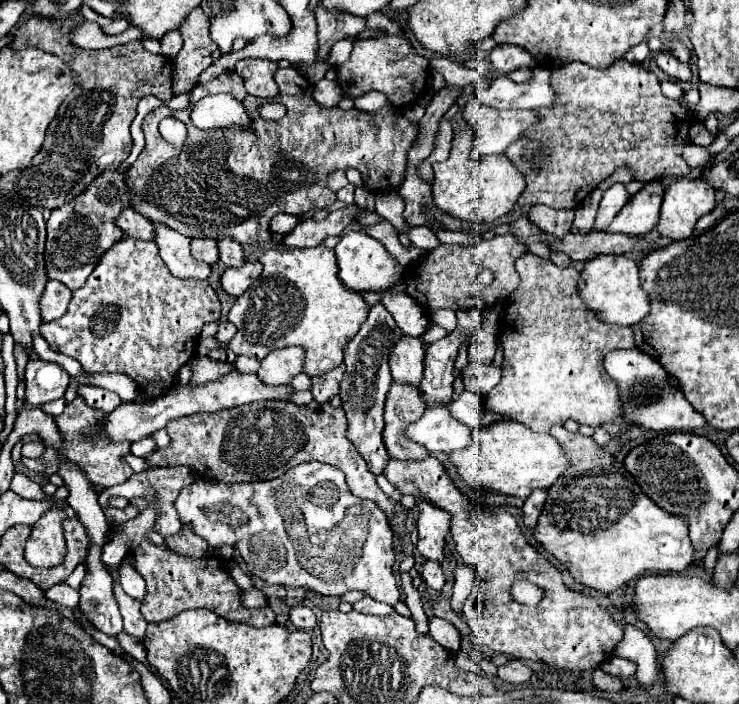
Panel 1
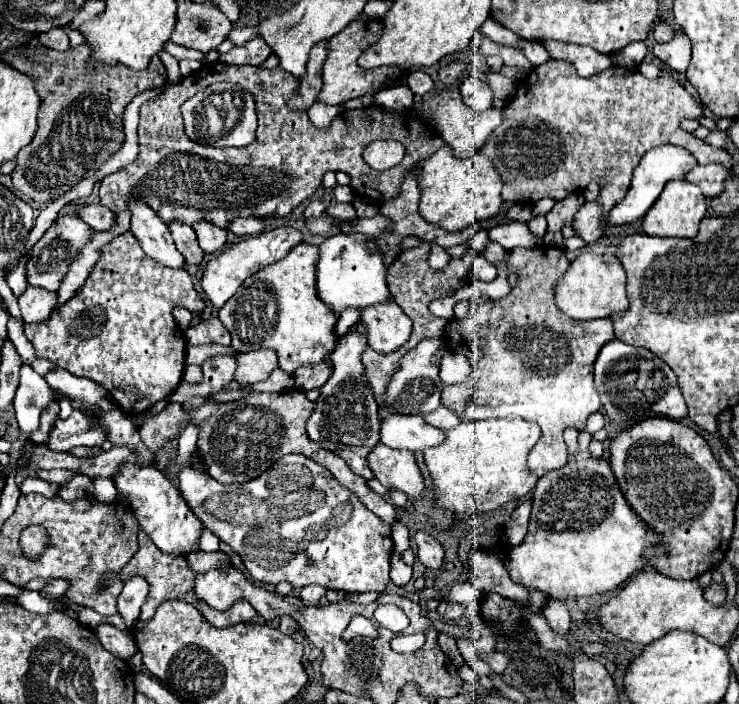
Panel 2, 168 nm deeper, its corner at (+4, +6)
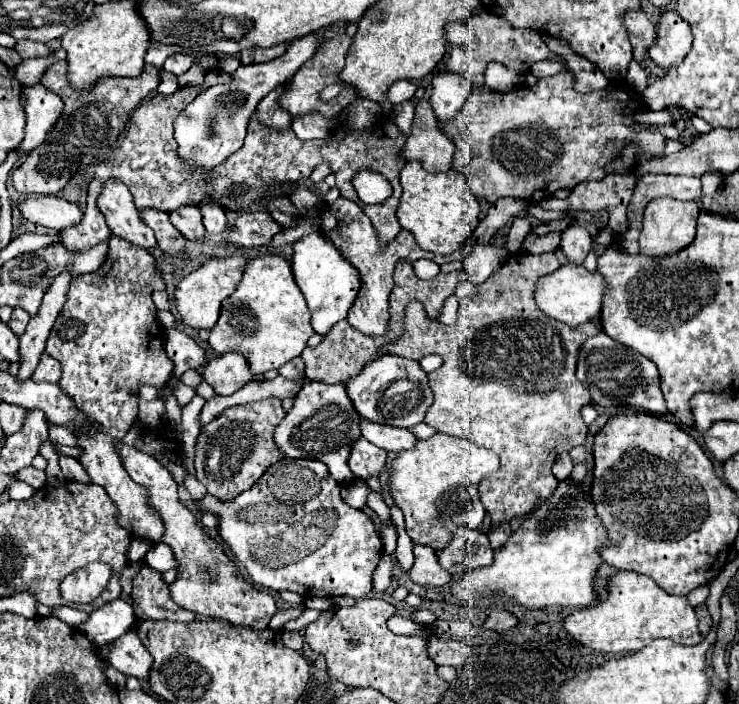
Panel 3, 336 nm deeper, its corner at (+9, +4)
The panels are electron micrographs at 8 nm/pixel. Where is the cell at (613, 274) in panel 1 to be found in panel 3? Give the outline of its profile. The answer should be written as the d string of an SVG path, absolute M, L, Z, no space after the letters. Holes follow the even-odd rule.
M565 264L565 266L559 266L555 272L539 278L539 282L535 284L533 298L539 310L543 310L543 314L547 314L549 318L569 326L579 326L599 316L601 298L605 292L603 282L605 280L597 272L587 272L583 266L575 266L575 264Z

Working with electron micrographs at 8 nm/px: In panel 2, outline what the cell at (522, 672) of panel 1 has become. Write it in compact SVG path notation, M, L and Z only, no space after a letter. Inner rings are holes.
M492 652L492 654L488 654L484 660L488 662L488 666L490 666L496 674L502 674L502 672L506 670L506 666L508 666L508 658L506 658L502 652Z

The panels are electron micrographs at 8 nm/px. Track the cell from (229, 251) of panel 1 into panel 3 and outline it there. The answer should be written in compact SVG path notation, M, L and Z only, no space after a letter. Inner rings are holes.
M181 206L179 210L173 210L169 214L169 220L187 240L197 242L207 234L207 230L201 224L201 214L197 206Z

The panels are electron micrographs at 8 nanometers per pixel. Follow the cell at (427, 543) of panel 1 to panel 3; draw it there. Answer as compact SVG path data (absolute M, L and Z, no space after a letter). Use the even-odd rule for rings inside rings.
M417 544L413 548L415 552L415 564L409 570L409 578L415 584L421 586L445 586L451 582L451 574L447 574L447 570L443 570L437 562L437 554L433 548L429 546L421 546Z

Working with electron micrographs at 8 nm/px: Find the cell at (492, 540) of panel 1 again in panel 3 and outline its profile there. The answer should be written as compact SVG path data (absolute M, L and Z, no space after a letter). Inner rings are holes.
M359 438L359 442L355 442L355 446L351 448L351 458L347 460L347 464L351 466L351 472L355 472L357 478L367 480L369 476L381 474L385 460L387 460L385 450L373 446L365 438Z

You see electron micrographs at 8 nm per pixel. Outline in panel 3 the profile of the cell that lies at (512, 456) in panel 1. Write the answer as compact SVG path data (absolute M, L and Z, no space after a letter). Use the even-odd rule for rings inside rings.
M433 434L427 440L419 440L415 448L399 452L389 468L389 494L403 510L405 532L411 542L441 550L449 544L455 528L479 528L485 508L479 500L477 486L485 474L497 468L499 458L493 450L447 434Z

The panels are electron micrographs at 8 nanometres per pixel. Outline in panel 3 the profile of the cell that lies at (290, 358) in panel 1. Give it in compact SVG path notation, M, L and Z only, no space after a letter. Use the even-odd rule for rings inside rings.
M223 354L219 358L207 360L201 376L215 390L215 394L229 396L253 380L253 374L247 368L247 360L241 354Z

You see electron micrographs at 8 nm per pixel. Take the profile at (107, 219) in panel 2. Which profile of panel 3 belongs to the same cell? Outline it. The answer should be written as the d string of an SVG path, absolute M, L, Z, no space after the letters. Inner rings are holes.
M27 196L17 204L17 208L25 220L53 230L65 230L79 224L83 218L77 204L55 196Z

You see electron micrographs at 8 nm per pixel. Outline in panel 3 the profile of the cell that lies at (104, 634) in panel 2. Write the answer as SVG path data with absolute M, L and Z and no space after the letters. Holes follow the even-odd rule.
M127 632L121 638L113 640L111 654L109 654L109 664L115 666L125 676L145 680L145 678L149 678L153 658L145 650L139 636L135 632Z

